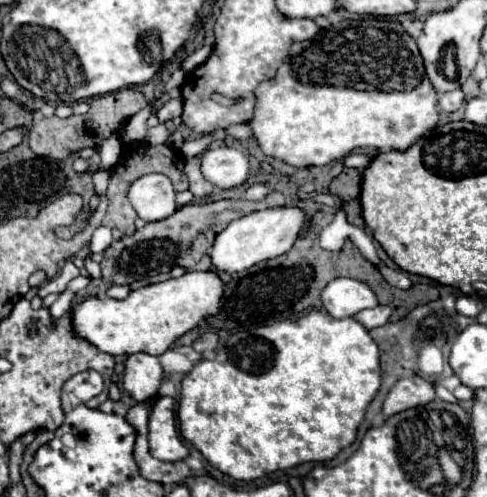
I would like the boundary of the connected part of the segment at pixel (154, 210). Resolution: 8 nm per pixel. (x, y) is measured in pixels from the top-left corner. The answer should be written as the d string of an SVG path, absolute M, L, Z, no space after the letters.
M161 173L139 177L129 189L129 201L137 215L147 223L161 221L177 211L173 185L169 177Z

